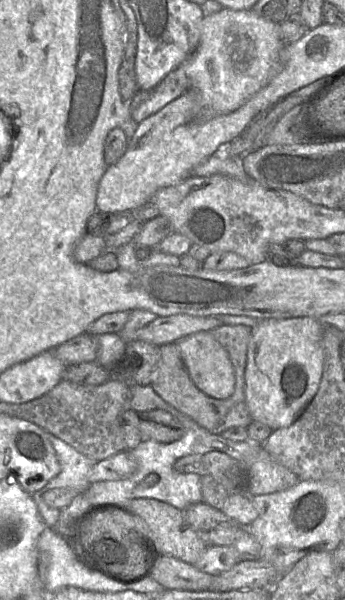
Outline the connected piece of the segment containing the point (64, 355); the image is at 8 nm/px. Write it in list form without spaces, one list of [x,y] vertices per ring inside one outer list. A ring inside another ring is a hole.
[[[83,333],[52,351],[66,366],[71,366],[83,362],[96,361],[98,345],[94,336],[89,333]]]

